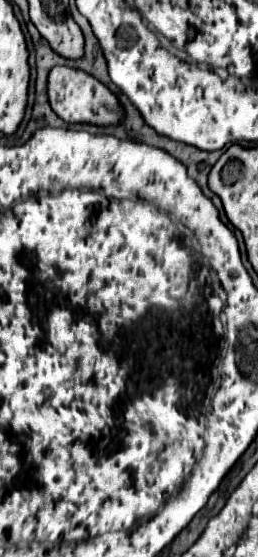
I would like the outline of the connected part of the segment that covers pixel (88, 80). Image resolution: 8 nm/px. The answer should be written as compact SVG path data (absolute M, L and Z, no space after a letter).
M55 67L49 73L47 81L49 89L49 103L53 111L65 121L65 123L85 123L85 125L99 125L99 127L111 127L121 125L125 121L125 109L121 107L115 93L111 93L101 81L95 77L71 69L71 67Z

